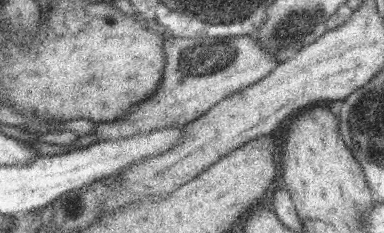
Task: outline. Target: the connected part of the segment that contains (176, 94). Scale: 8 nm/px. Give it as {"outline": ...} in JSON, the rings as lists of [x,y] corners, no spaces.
{"outline":[[[248,35],[196,39],[165,37],[162,52],[164,69],[156,92],[138,106],[130,107],[124,117],[96,122],[94,131],[90,132],[94,134],[94,142],[128,138],[168,126],[184,126],[222,99],[261,80],[281,62],[276,54],[262,50],[260,44]]]}

